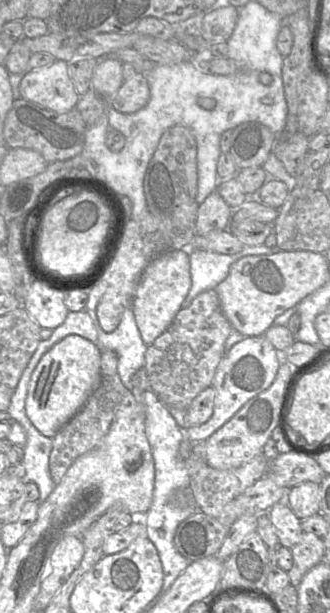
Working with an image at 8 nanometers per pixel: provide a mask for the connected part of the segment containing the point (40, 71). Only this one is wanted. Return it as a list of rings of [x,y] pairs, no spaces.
[[[63,60],[27,71],[20,82],[19,92],[21,98],[57,113],[74,109],[80,97],[68,63]]]

